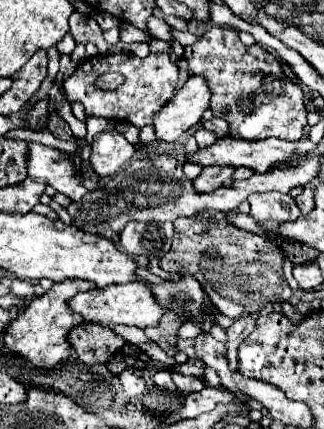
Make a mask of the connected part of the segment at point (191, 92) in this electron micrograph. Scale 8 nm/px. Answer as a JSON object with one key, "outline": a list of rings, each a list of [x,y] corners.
{"outline":[[[190,77],[174,97],[154,113],[154,131],[158,141],[174,143],[184,131],[194,127],[208,109],[210,91],[204,77]]]}

